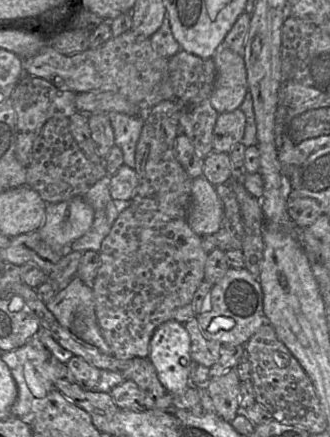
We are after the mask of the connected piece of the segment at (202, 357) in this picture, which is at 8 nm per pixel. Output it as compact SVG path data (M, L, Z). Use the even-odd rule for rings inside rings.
M197 316L184 324L191 340L191 360L207 368L211 368L220 358L223 346L206 339L199 327Z

